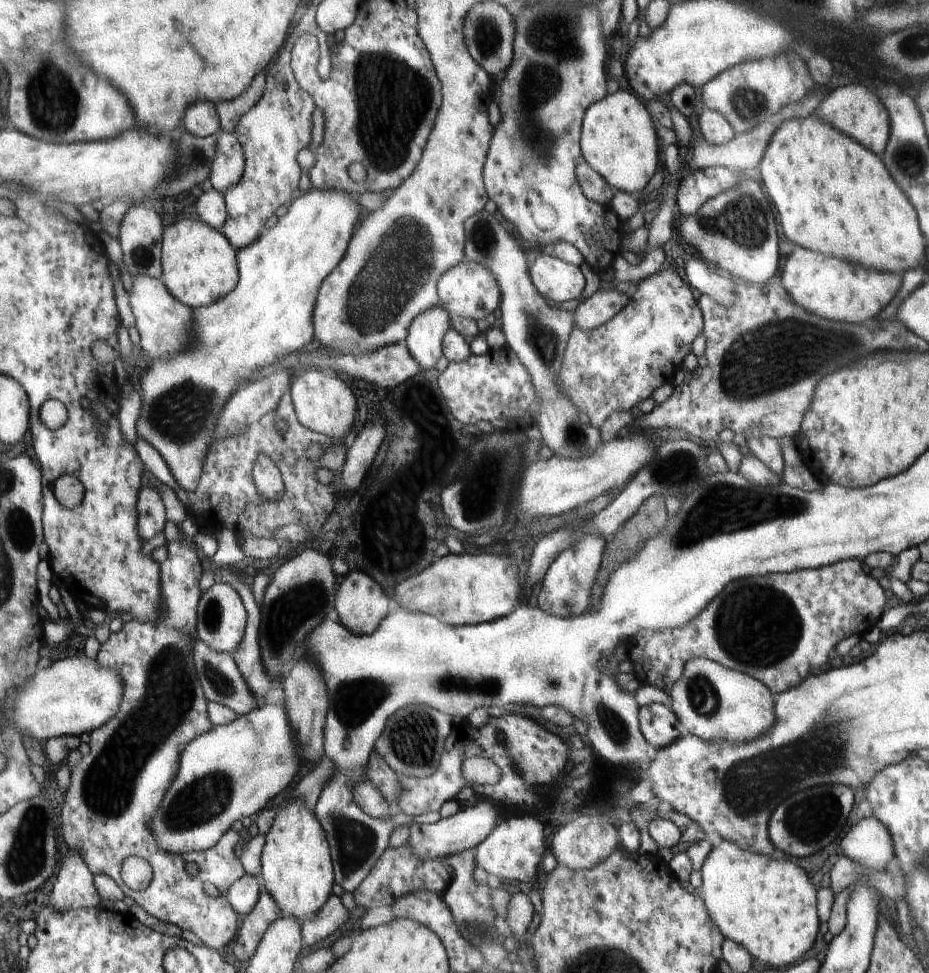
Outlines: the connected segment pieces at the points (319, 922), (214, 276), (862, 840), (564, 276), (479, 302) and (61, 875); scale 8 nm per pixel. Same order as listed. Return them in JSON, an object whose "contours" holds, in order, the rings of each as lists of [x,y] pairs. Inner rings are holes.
{"contours":[[[[332,895],[327,904],[317,913],[313,919],[305,921],[301,926],[301,942],[304,949],[309,948],[340,930],[348,920],[349,912],[342,905],[341,897]]],[[[182,220],[165,228],[162,280],[170,294],[192,310],[213,305],[236,288],[240,271],[237,251],[220,230],[205,222]]],[[[874,815],[852,826],[841,840],[841,850],[853,861],[880,872],[894,862],[892,835]]],[[[552,255],[536,258],[531,278],[540,294],[556,305],[576,300],[584,290],[584,276],[580,268]]],[[[468,257],[440,278],[437,282],[437,293],[440,295],[439,305],[449,315],[458,315],[475,321],[486,318],[490,312],[494,312],[498,304],[501,304],[501,289],[495,277],[488,269],[474,263]]],[[[68,851],[58,865],[57,881],[50,905],[62,909],[98,907],[100,900],[95,889],[93,874],[76,851]]]]}

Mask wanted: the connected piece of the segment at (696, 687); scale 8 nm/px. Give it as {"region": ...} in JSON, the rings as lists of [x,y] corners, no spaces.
{"region":[[[691,659],[668,694],[672,697],[672,709],[680,719],[684,732],[705,741],[756,741],[768,733],[777,720],[774,700],[765,683],[708,659]]]}

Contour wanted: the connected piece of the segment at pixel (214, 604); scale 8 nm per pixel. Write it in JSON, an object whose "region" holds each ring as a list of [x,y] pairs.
{"region":[[[222,581],[213,583],[201,598],[198,609],[198,638],[213,651],[232,654],[239,648],[243,640],[242,636],[245,636],[246,624],[249,624],[249,620],[246,620],[249,616],[246,616],[245,604],[242,604],[243,600],[240,600],[240,597],[241,595],[236,594],[233,586]]]}

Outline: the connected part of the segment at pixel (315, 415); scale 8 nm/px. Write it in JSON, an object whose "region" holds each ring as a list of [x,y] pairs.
{"region":[[[311,368],[304,374],[294,377],[291,398],[298,422],[302,423],[302,426],[336,440],[345,436],[356,418],[356,398],[352,390],[339,377],[326,374],[322,369]]]}

